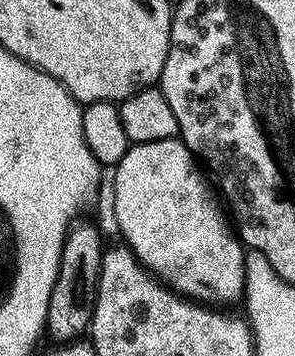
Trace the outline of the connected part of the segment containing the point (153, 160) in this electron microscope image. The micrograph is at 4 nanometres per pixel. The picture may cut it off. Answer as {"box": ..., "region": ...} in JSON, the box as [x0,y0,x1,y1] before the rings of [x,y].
{"box":[113,138,245,306],"region":[[[178,138],[131,144],[121,158],[121,162],[113,168],[115,224],[123,235],[122,243],[130,248],[140,264],[155,279],[162,280],[171,291],[186,296],[188,300],[208,306],[227,306],[223,304],[235,303],[238,305],[244,299],[245,248],[229,223],[228,213],[220,197],[213,191],[208,177],[204,175],[201,168],[199,173],[198,167],[200,168],[200,165],[196,157],[191,155],[191,151]]]}

